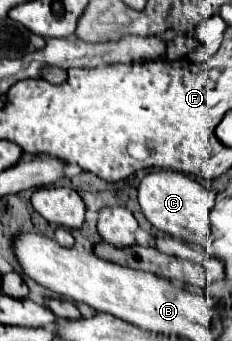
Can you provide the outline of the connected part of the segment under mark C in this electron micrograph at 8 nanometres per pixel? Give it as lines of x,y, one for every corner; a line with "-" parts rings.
151,171
139,185
139,205
143,215
155,229
183,239
185,243
207,245
207,239
211,237
209,213
215,205
215,193
199,185
195,179
189,179
187,175
175,171

